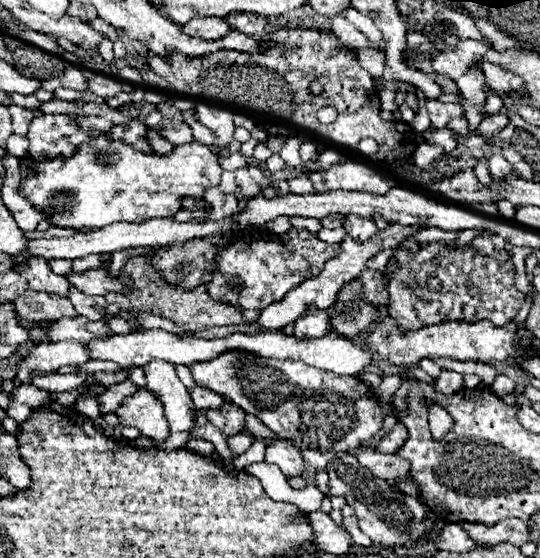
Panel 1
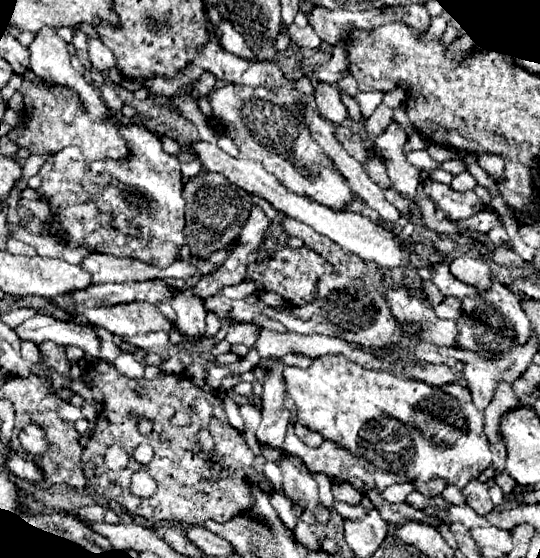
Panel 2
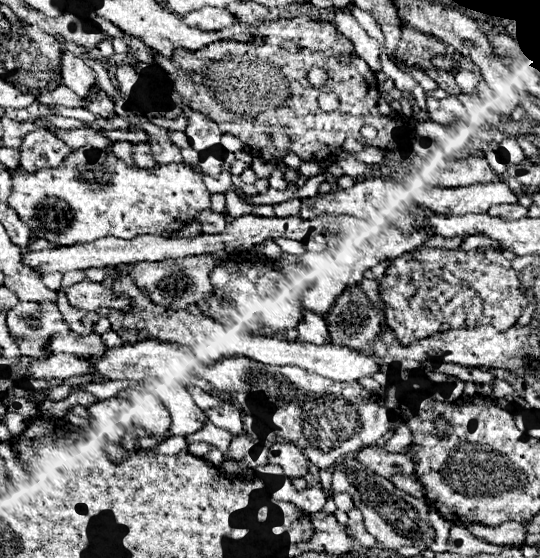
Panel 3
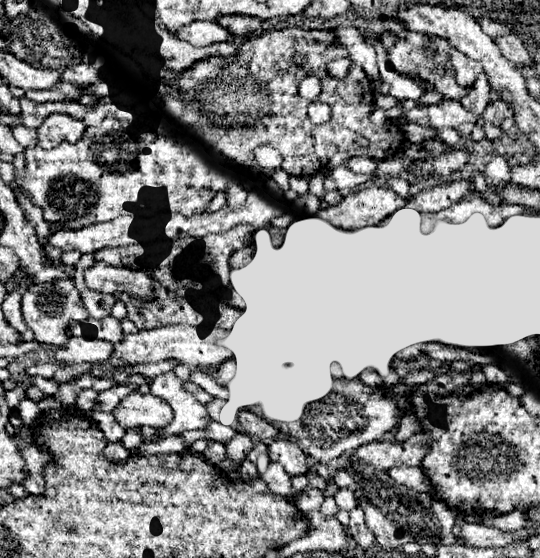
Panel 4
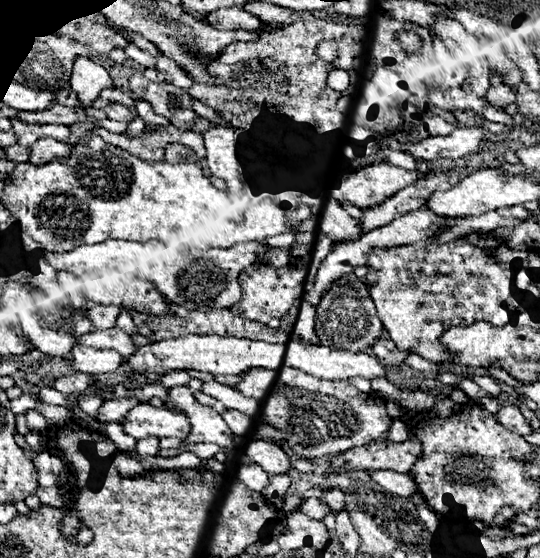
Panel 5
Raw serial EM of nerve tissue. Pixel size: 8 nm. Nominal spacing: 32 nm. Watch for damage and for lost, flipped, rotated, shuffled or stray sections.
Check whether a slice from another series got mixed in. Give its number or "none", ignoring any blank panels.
none

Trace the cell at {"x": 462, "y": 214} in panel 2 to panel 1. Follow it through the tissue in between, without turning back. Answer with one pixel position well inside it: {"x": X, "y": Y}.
{"x": 144, "y": 410}

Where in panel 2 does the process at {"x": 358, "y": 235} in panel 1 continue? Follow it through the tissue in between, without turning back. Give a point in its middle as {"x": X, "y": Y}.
{"x": 191, "y": 311}

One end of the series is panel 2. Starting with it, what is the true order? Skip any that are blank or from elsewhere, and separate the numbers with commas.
2, 5, 4, 3, 1

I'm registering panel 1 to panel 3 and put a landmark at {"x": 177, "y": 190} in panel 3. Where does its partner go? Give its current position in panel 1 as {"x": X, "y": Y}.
{"x": 188, "y": 171}

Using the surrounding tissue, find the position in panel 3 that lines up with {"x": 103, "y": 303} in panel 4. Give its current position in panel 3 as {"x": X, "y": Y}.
{"x": 87, "y": 320}

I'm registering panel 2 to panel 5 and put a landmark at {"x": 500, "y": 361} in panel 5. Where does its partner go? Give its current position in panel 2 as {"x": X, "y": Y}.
{"x": 86, "y": 113}

